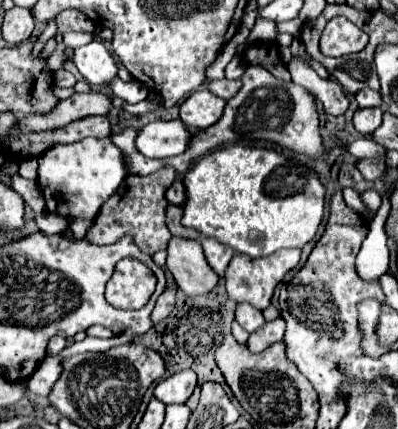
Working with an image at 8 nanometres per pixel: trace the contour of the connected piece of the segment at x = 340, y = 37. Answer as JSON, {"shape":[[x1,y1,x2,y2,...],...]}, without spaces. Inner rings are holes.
{"shape":[[346,17,330,19,319,41,322,53,328,57,356,53,364,49,366,43,368,43,368,35]]}

